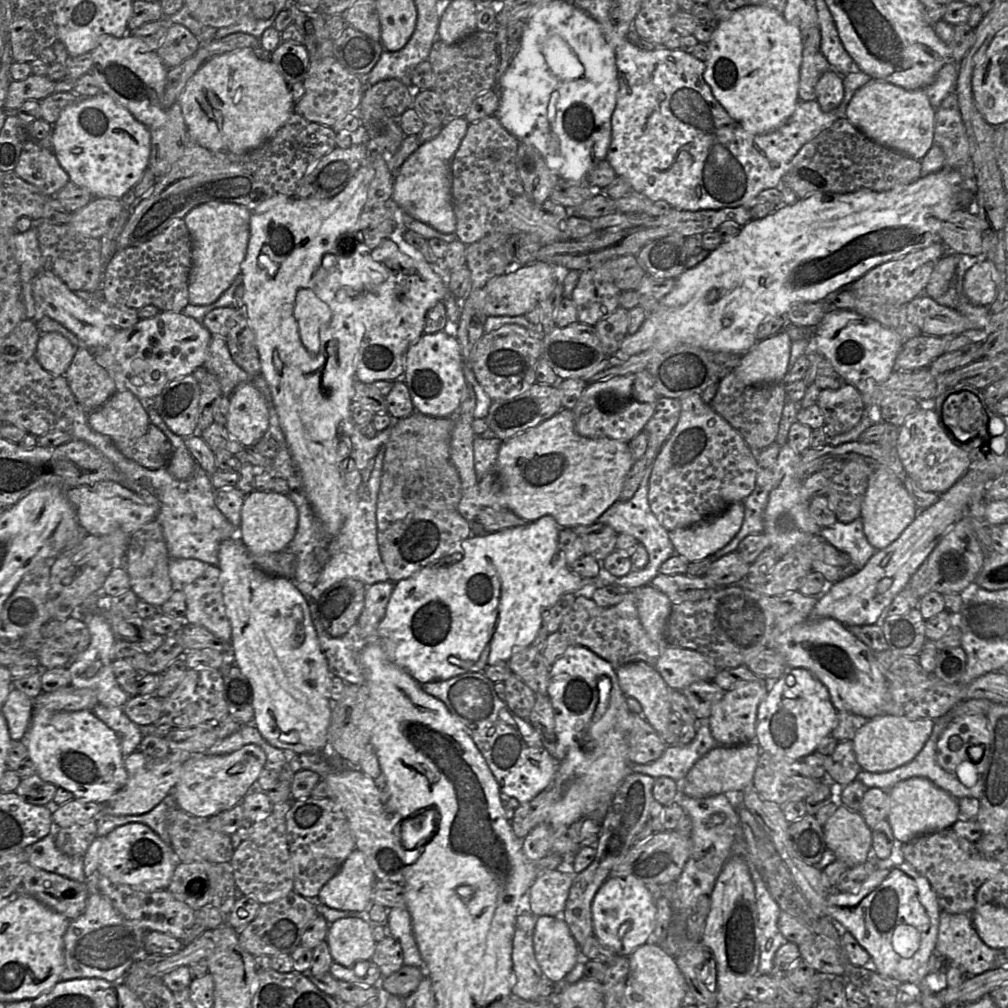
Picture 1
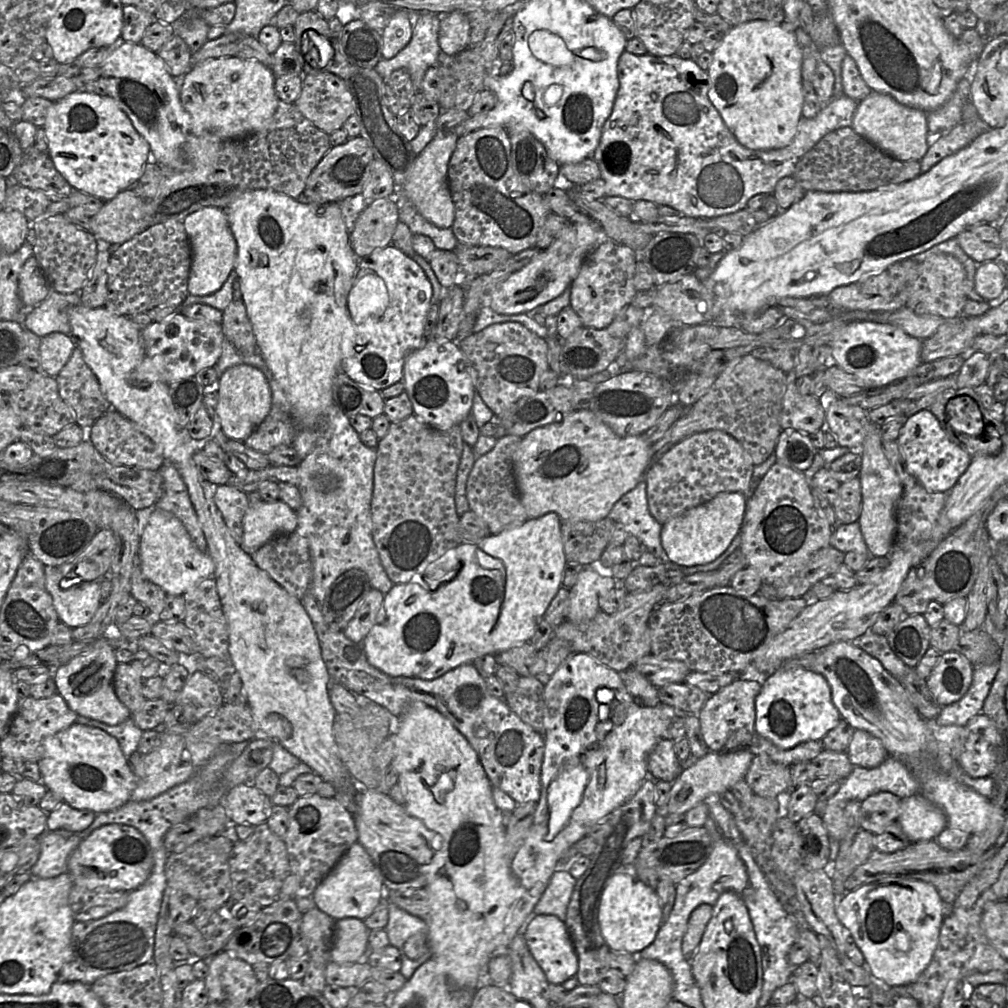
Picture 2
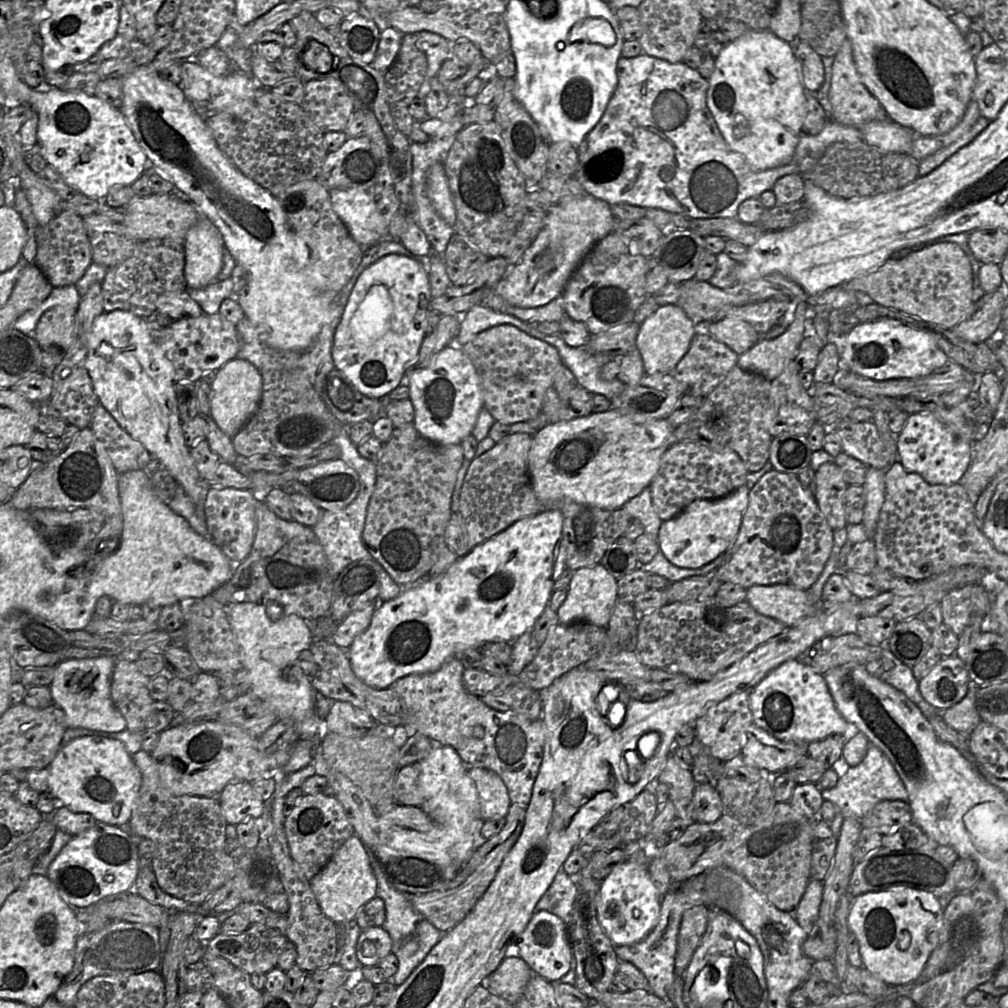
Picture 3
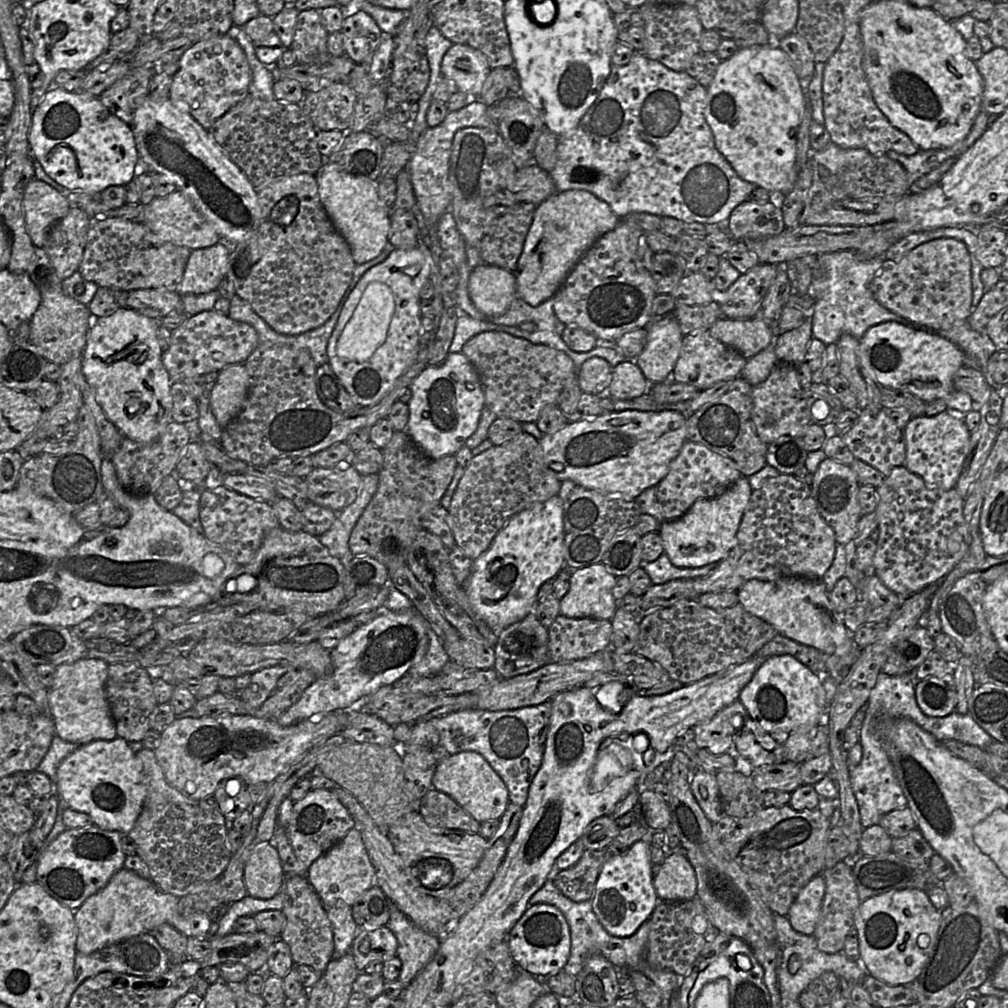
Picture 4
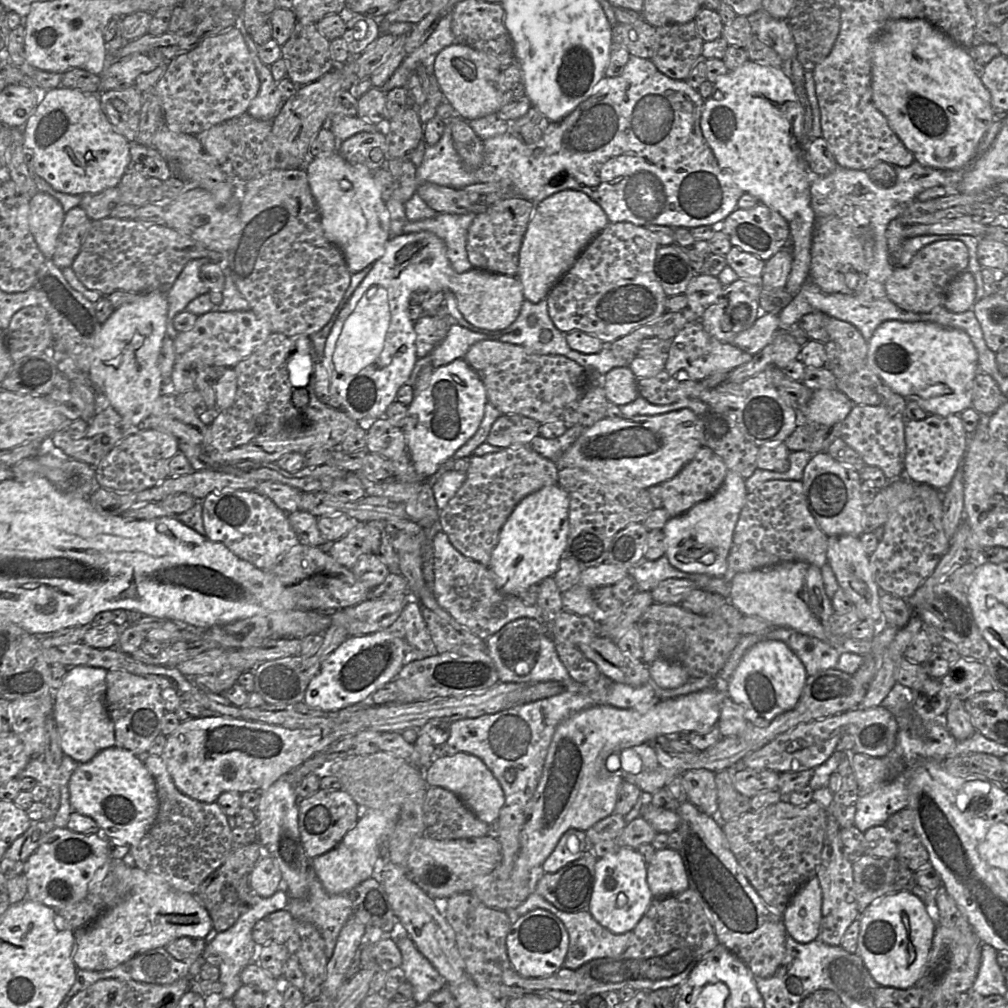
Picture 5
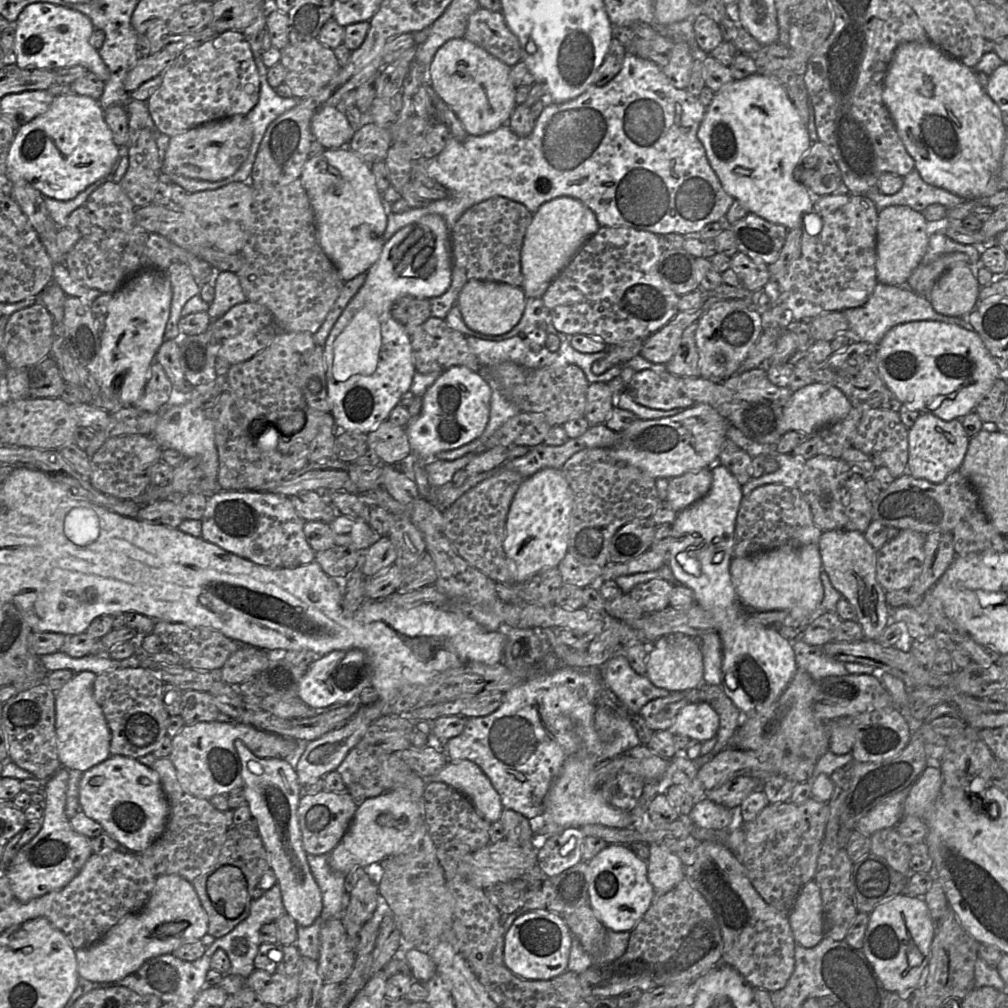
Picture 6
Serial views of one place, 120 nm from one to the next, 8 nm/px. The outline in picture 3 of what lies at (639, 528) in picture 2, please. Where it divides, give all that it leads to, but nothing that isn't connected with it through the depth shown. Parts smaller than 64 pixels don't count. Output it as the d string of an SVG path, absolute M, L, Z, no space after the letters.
M650 485L645 487L640 494L627 501L621 508L631 517L641 521L644 526L644 534L656 541L658 540L662 520L653 506Z

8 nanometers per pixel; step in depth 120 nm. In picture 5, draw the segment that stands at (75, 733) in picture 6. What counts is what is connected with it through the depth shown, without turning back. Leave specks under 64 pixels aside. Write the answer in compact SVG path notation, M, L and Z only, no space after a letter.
M67 667L61 686L54 692L53 718L64 755L78 763L90 761L101 750L115 745L114 724L106 708L106 675L104 668Z

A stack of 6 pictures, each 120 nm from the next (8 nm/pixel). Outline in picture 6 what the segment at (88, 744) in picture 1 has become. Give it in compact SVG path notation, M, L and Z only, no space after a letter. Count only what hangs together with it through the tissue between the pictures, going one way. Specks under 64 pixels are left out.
M110 755L105 761L83 772L79 784L79 803L87 817L98 822L104 833L132 853L142 853L163 833L169 814L169 804L158 773L137 759Z

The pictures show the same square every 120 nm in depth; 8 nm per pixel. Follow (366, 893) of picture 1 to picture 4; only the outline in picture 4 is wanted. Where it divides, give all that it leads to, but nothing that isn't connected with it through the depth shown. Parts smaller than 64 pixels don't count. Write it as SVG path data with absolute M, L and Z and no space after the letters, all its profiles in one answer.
M353 827L340 842L318 857L309 867L307 879L325 906L333 906L337 902L344 902L349 906L356 903L375 884L375 869L360 830Z

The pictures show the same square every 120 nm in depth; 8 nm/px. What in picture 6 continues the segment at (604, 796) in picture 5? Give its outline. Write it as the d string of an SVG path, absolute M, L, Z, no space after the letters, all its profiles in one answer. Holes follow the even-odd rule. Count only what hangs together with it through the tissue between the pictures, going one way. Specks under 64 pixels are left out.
M693 702L679 711L669 731L703 743L715 737L718 729L719 715L713 707L706 702ZM570 756L564 763L560 774L554 780L545 799L544 812L541 817L532 819L533 836L544 835L547 838L561 833L567 828L580 828L587 824L601 824L611 828L631 827L631 812L609 805L600 790L588 788L588 777L596 765L595 756Z

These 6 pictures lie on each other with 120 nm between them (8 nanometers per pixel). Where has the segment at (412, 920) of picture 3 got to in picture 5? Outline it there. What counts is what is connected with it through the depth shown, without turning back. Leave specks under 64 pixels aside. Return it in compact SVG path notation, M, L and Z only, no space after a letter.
M409 936L397 938L396 943L402 955L401 968L406 981L413 987L413 999L418 1004L446 986L443 976L423 956Z

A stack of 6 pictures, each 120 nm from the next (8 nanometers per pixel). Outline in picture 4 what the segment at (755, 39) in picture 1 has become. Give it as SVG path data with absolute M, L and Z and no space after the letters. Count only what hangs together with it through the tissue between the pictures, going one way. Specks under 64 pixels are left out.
M775 43L765 46L754 46L750 48L739 49L732 57L722 60L715 71L713 81L707 88L707 98L705 106L705 119L708 123L715 140L715 146L718 151L726 158L732 168L740 178L755 184L757 187L764 188L772 194L788 194L796 182L796 144L797 132L806 109L807 92L802 87L802 81L798 78L794 65L789 56Z

